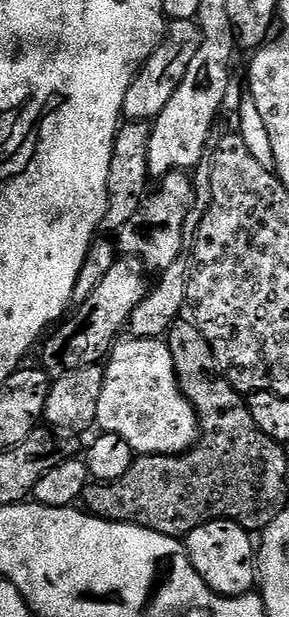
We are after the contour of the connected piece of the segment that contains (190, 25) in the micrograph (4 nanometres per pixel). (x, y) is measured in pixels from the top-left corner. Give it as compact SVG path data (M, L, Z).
M174 19L167 24L164 39L158 49L154 49L151 57L145 59L140 72L132 79L130 89L126 89L123 113L125 120L152 121L158 113L162 113L162 109L166 109L166 101L174 97L182 77L186 77L186 68L197 55L203 36L199 23L191 19Z

